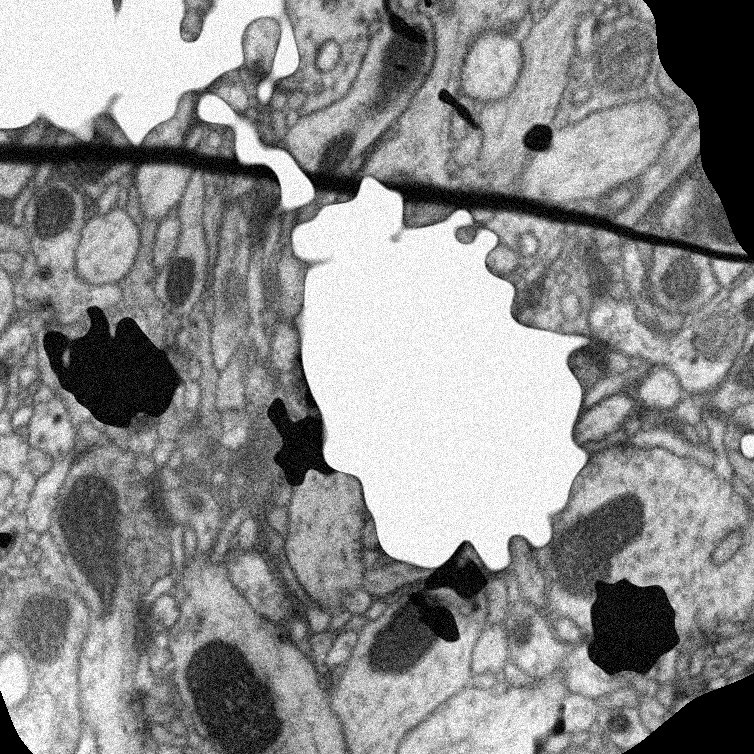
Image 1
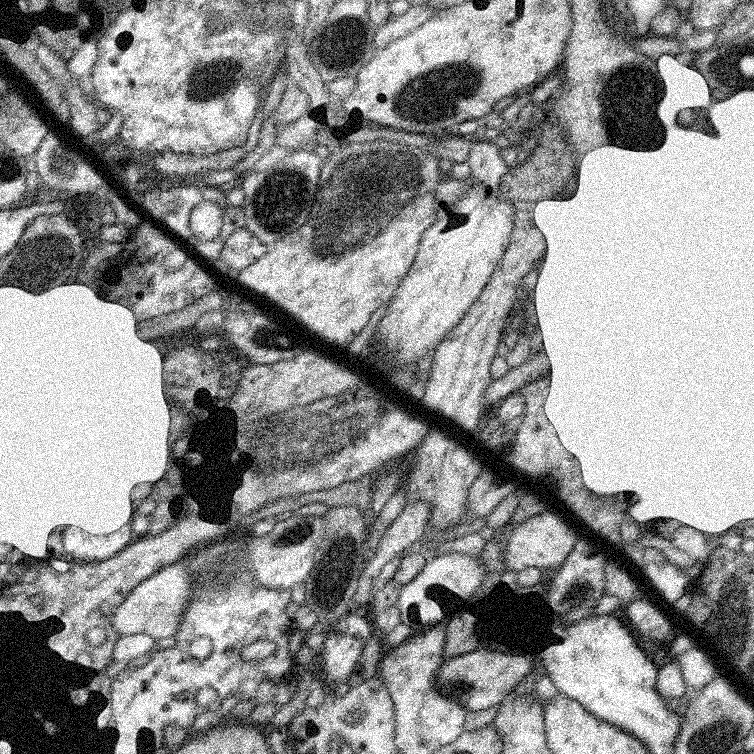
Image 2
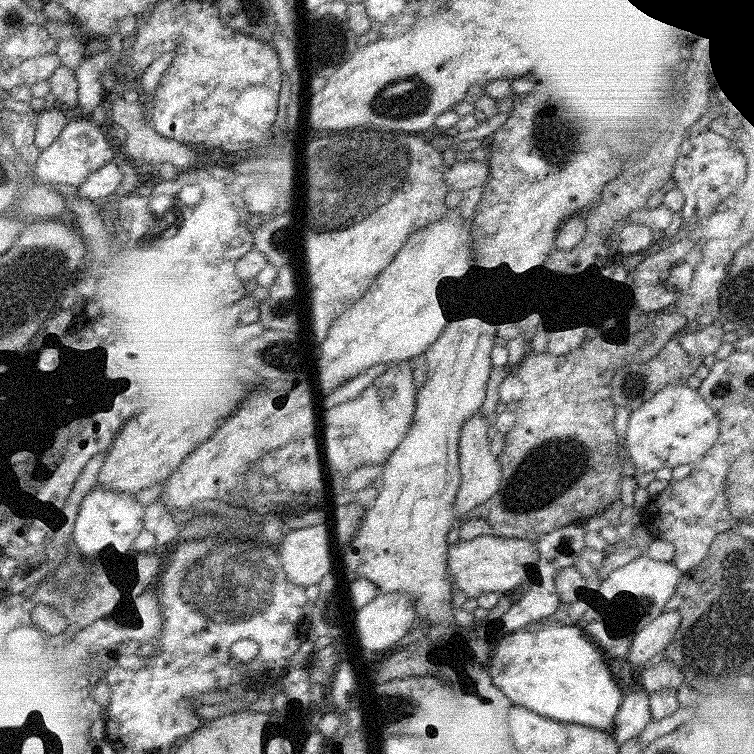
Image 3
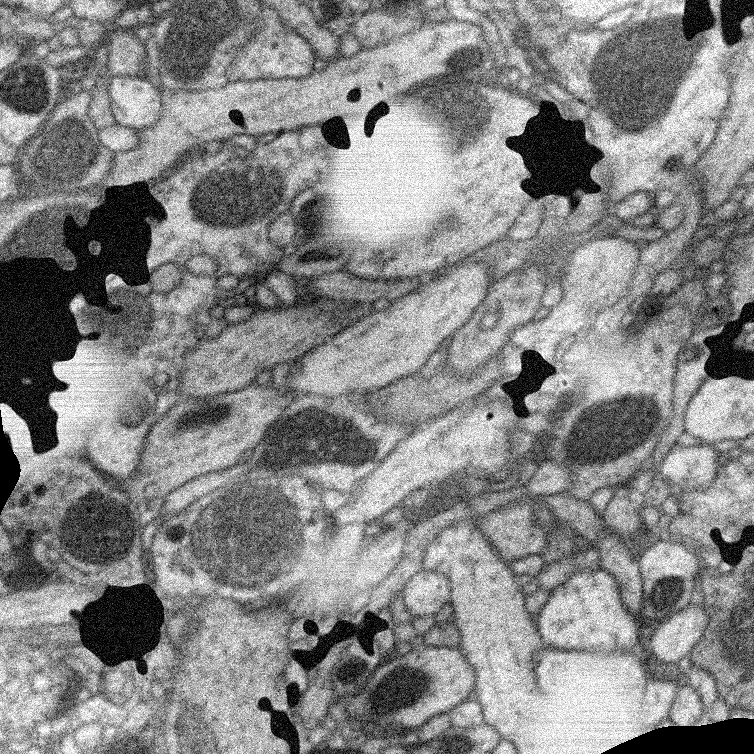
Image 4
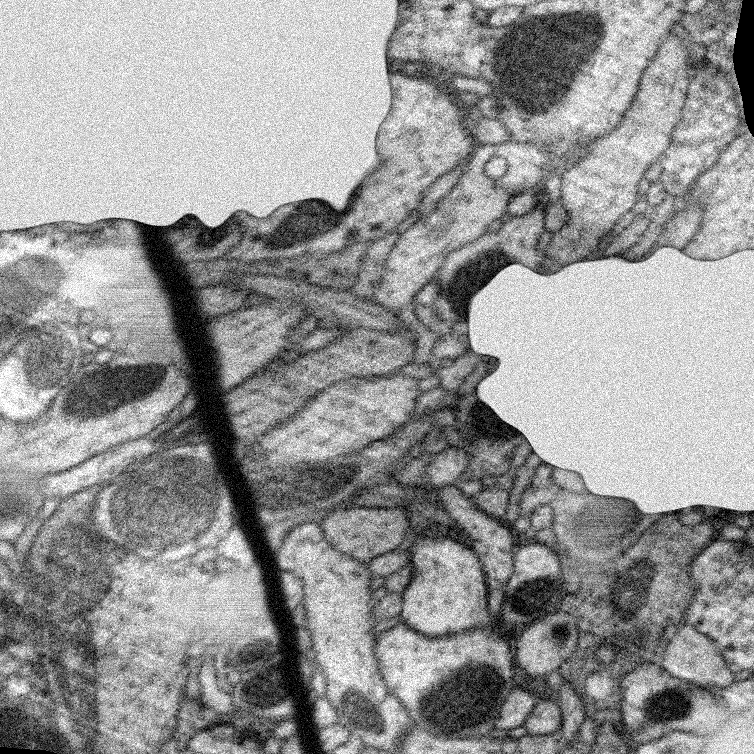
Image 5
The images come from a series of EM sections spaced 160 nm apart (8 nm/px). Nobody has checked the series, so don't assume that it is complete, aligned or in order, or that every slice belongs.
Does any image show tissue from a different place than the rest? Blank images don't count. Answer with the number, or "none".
none

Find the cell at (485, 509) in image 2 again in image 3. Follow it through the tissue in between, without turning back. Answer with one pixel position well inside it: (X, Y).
(480, 474)

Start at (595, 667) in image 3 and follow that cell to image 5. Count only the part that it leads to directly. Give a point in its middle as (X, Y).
(447, 595)

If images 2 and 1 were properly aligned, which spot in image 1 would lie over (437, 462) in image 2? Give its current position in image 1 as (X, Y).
(245, 254)

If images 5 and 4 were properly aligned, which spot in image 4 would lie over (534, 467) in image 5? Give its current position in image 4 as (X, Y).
(654, 471)

